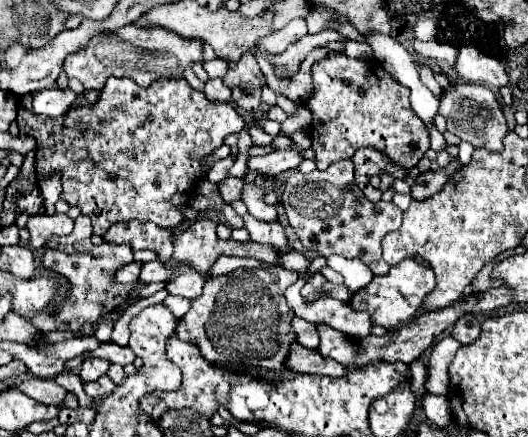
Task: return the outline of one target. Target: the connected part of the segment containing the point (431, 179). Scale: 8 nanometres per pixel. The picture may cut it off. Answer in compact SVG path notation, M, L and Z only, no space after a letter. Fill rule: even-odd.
M451 159L449 167L447 167L445 171L439 169L437 173L433 173L433 171L421 173L421 175L417 177L415 185L411 187L411 197L413 197L415 201L425 201L425 199L433 197L435 193L439 193L439 191L443 189L443 185L449 181L449 177L451 177L459 167L461 167L459 159Z

